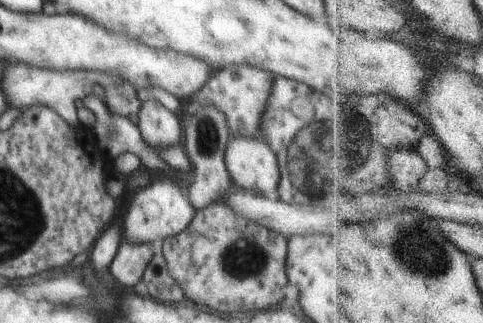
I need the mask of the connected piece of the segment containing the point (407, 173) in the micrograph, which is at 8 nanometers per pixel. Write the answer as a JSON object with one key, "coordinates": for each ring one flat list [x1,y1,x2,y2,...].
{"coordinates":[[397,150,391,154,391,189,393,194,399,190,403,194,419,191,419,184,432,169,419,150]]}

